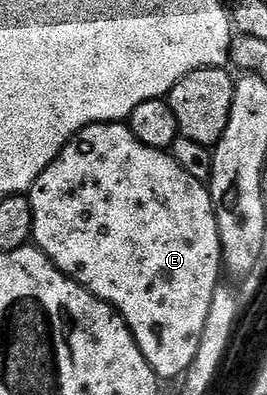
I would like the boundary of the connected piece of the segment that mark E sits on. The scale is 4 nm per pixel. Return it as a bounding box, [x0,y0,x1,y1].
[29,122,224,379]

